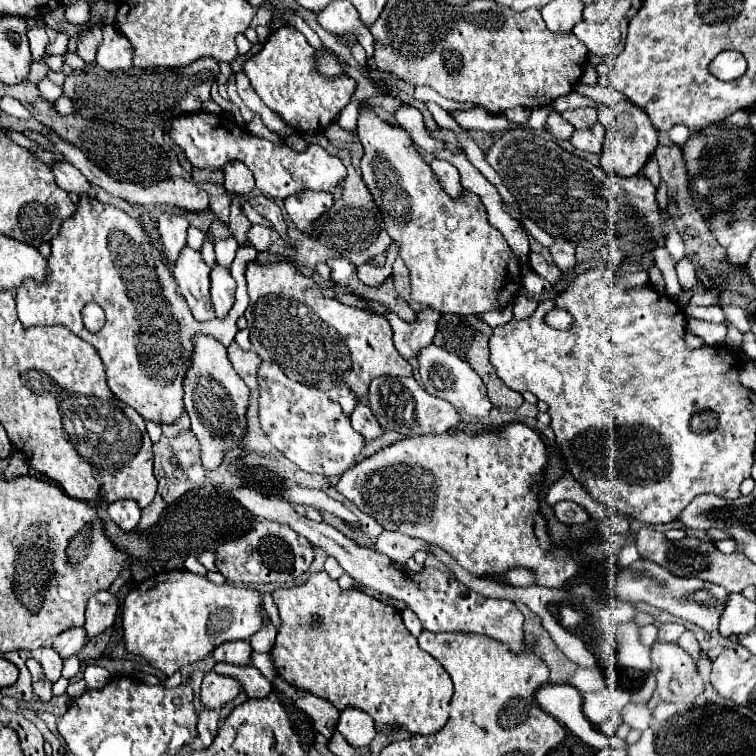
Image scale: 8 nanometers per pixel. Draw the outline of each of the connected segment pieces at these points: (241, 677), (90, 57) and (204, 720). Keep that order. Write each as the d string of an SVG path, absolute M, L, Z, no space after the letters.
M217 663L215 673L225 675L225 677L235 677L241 683L241 689L247 693L247 697L263 699L271 693L271 683L261 675L259 669L255 667L239 667L239 665L227 665L227 663Z
M99 21L93 25L89 31L82 35L77 41L77 49L75 53L85 61L85 63L93 63L95 61L95 49L99 47L102 41L102 28L105 25L103 21Z
M203 709L199 715L197 731L199 731L199 739L205 749L211 747L215 735L217 735L217 727L219 727L219 713L211 711L211 709Z

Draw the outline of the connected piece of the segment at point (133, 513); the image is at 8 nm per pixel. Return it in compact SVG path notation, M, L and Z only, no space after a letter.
M125 499L125 501L115 501L107 507L109 517L113 523L117 523L123 531L131 531L137 527L139 519L141 519L141 509L135 501Z

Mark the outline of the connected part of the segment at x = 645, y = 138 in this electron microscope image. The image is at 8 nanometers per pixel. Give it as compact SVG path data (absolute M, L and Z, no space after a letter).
M623 101L617 107L611 107L611 111L613 111L613 123L605 127L601 167L607 173L617 173L617 177L639 175L657 149L657 129L651 125L647 113L635 109L631 101Z

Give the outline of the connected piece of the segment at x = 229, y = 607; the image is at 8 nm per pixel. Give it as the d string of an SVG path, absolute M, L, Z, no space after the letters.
M191 571L155 573L150 578L135 583L123 601L121 617L123 617L125 649L133 655L141 655L165 675L173 675L183 665L205 659L217 645L227 641L249 639L253 633L257 633L263 625L259 609L261 609L261 595L251 587L235 587L231 583L215 585L207 581L207 577L195 575Z

